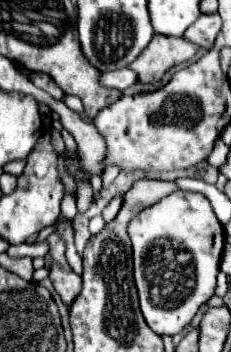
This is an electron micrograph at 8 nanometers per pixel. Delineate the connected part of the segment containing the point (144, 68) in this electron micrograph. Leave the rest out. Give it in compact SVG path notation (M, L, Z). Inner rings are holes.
M154 36L154 40L146 46L146 52L142 52L130 68L138 72L140 82L156 82L168 68L190 60L196 52L198 46L182 36Z

